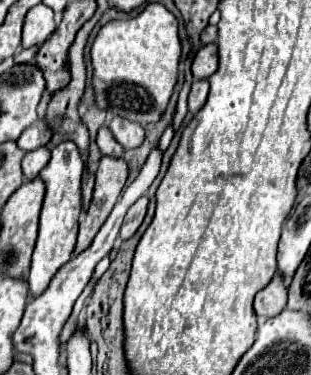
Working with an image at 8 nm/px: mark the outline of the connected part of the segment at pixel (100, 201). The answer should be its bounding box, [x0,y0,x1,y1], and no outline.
[75,156,127,252]

